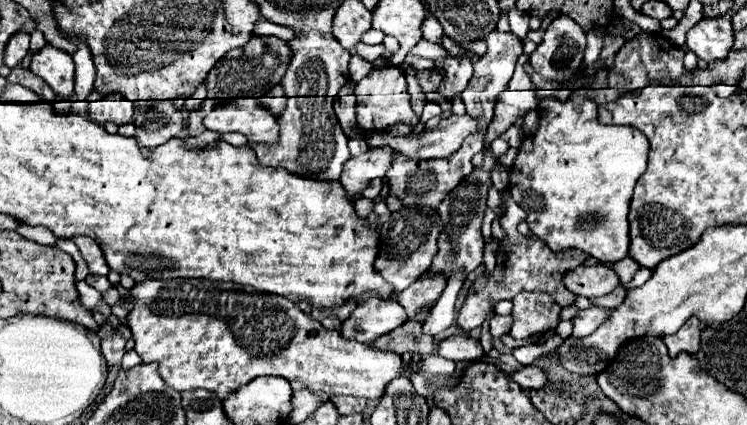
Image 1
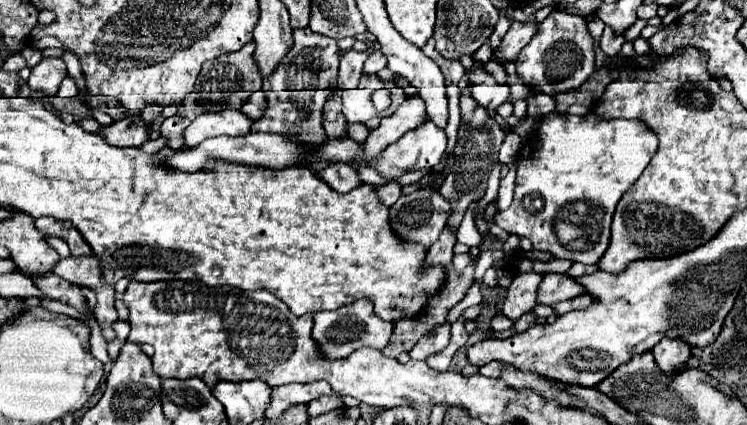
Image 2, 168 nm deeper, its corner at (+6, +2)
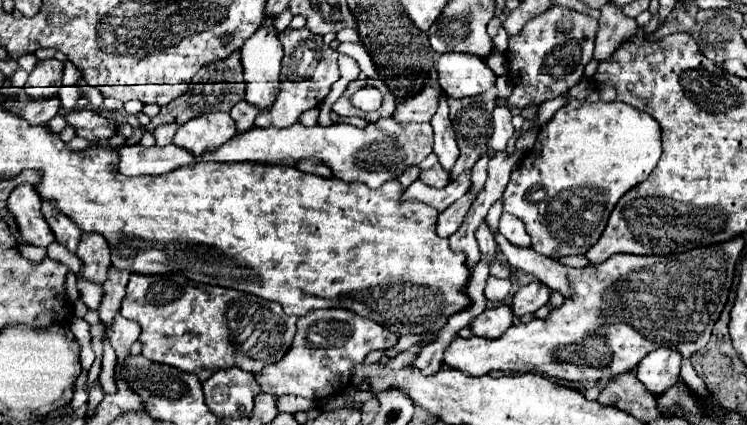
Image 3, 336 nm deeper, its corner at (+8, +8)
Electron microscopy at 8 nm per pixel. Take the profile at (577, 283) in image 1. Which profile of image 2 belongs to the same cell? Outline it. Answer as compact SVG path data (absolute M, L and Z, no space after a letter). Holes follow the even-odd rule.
M548 273L538 287L538 303L540 305L554 305L564 299L574 299L586 293L586 287L568 273Z

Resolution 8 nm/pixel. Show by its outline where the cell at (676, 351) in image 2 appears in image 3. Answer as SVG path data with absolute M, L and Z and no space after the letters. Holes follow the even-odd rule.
M656 349L648 353L640 367L636 369L636 379L646 387L652 395L662 395L666 389L670 389L674 383L678 383L680 373L680 355L670 349Z

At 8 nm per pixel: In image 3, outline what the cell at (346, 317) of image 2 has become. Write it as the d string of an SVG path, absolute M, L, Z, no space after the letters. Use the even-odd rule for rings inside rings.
M318 309L310 311L296 323L296 335L288 349L288 353L264 367L262 371L254 373L256 383L260 385L262 393L270 395L300 395L310 401L322 401L322 397L336 395L346 387L354 365L362 363L370 351L388 349L396 345L398 337L372 323L354 311L348 309Z

